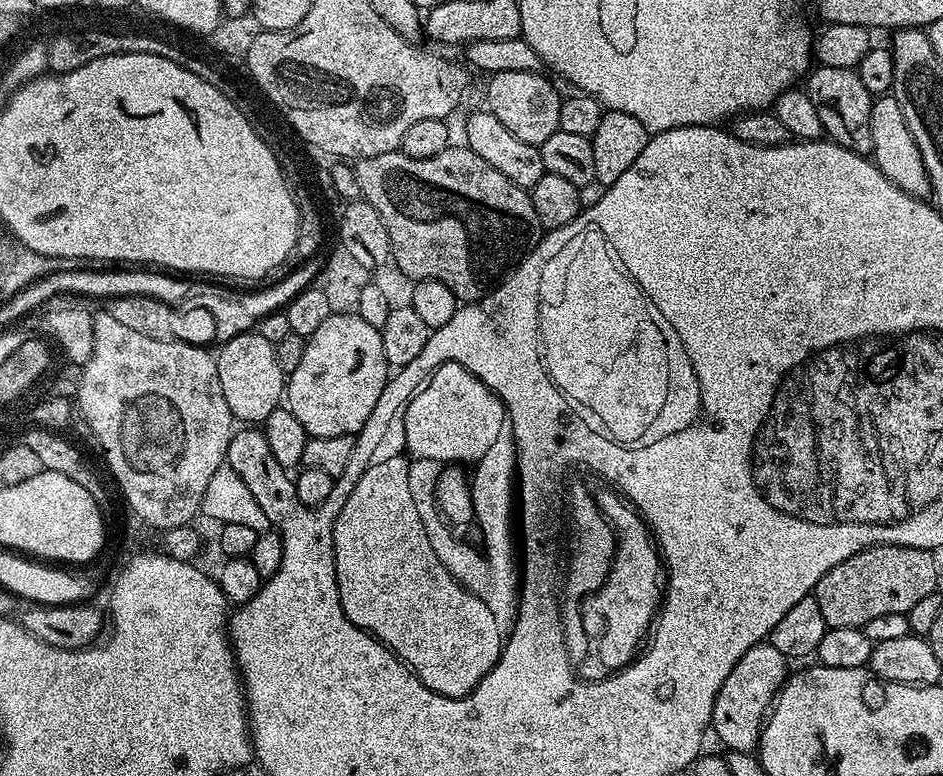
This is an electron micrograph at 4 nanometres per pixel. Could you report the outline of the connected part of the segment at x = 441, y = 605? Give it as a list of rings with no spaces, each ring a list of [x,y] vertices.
[[[377,459],[364,471],[362,478],[358,478],[358,486],[354,486],[350,498],[346,498],[346,506],[342,506],[342,514],[338,514],[332,537],[342,610],[354,626],[371,632],[399,656],[429,692],[444,697],[464,697],[472,693],[478,682],[497,664],[503,645],[497,640],[496,628],[487,609],[478,606],[468,589],[443,569],[440,556],[434,554],[425,533],[420,530],[396,532],[396,516],[404,515],[400,520],[404,528],[410,527],[412,519],[418,516],[413,505],[411,508],[399,500],[404,492],[405,468],[403,459]]]

